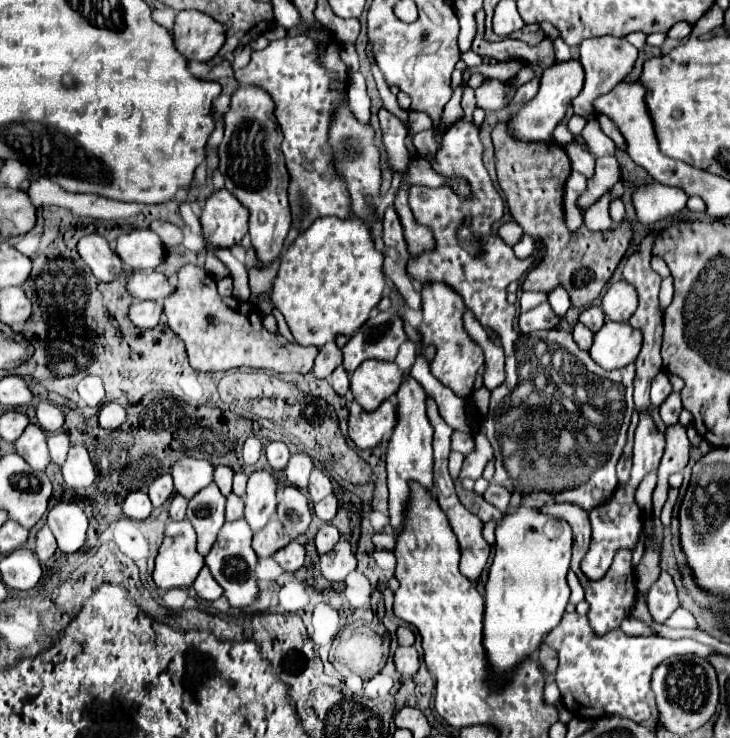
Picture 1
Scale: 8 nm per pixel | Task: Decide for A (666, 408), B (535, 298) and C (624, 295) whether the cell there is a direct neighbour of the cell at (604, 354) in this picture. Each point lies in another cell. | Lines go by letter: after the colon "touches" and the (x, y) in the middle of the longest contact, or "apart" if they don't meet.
A: apart
B: apart
C: touches (616, 321)

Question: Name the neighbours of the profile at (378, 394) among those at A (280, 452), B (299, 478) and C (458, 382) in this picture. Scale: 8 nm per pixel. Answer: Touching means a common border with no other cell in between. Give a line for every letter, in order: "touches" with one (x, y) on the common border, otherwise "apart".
A: apart
B: apart
C: apart

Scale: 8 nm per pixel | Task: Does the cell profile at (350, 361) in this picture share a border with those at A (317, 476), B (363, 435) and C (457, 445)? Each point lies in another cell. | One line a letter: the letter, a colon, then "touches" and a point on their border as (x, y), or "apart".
A: apart
B: apart
C: apart

